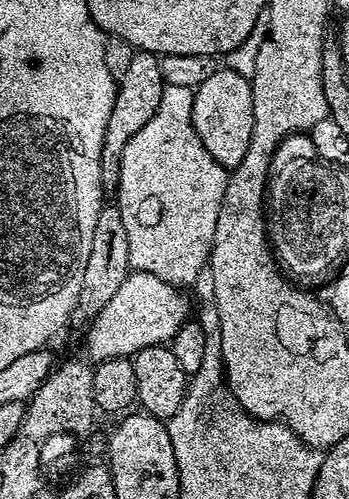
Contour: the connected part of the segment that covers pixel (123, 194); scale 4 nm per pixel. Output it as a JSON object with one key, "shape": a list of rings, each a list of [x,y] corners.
{"shape":[[[165,86],[158,110],[139,132],[127,141],[121,156],[121,179],[115,193],[115,204],[121,210],[127,228],[127,252],[133,270],[151,272],[159,280],[178,288],[192,287],[199,272],[206,269],[215,240],[215,224],[223,204],[223,192],[229,183],[230,171],[219,165],[203,148],[203,140],[193,127],[193,90]]]}

